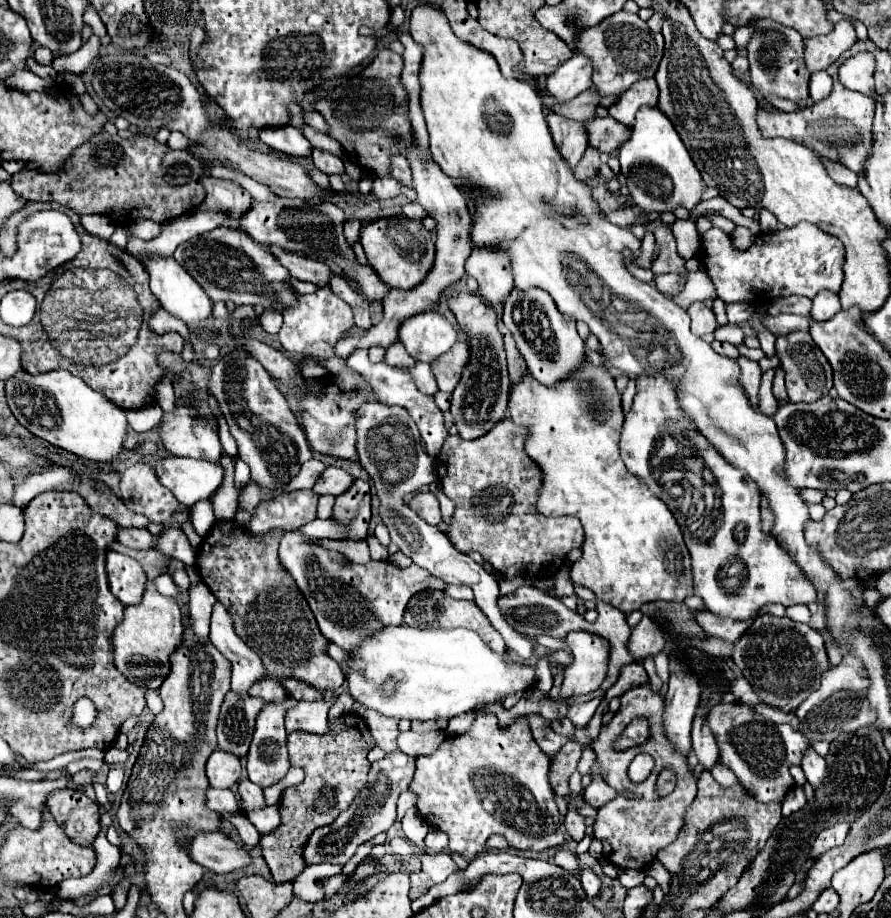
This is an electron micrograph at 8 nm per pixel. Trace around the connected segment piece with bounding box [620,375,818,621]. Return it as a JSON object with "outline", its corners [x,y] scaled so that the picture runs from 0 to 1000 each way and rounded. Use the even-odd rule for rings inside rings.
{"outline":[[[723,411],[723,415],[714,415],[714,430],[707,448],[703,450],[698,476],[696,476],[696,498],[700,507],[718,522],[725,524],[727,533],[741,541],[752,557],[756,559],[765,581],[770,596],[777,607],[777,624],[779,624],[779,646],[790,653],[797,668],[808,672],[837,676],[842,674],[853,659],[857,657],[878,657],[880,661],[889,659],[907,659],[918,653],[914,637],[905,631],[905,624],[889,611],[889,607],[873,594],[873,589],[857,581],[853,574],[853,533],[840,520],[837,513],[822,509],[801,485],[783,469],[774,454],[765,454],[765,446],[761,443],[759,419],[745,411]],[[750,478],[759,480],[759,493],[741,498],[741,489]]]}

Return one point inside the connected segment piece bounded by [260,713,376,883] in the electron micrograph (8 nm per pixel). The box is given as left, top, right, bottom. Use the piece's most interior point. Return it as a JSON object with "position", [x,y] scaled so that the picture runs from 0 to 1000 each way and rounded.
{"position":[376,833]}

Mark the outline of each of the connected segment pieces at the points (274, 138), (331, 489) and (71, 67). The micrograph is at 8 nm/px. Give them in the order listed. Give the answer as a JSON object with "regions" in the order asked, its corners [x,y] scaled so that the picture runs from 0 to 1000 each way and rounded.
{"regions":[[[[325,136],[292,141],[290,149],[296,158],[305,160],[312,167],[321,167],[328,171],[348,171],[350,167],[350,158],[346,156],[346,151],[337,145],[337,141]]],[[[366,509],[364,515],[357,520],[355,528],[350,531],[350,535],[357,539],[384,539],[393,531],[395,524],[397,520],[391,517],[386,511]]],[[[103,38],[101,45],[90,56],[74,60],[74,62],[65,62],[65,64],[61,64],[58,71],[61,71],[63,77],[74,75],[74,77],[81,77],[85,82],[92,82],[101,73],[101,69],[105,66],[105,62],[110,60],[110,51],[112,51],[112,42]]]]}

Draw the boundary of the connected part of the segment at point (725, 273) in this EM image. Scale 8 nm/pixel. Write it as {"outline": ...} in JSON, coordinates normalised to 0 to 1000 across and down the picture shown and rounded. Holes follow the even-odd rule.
{"outline":[[[898,243],[889,249],[878,249],[871,254],[853,254],[837,273],[826,273],[816,256],[799,247],[788,258],[788,271],[788,286],[792,289],[795,302],[813,330],[837,328],[851,334],[862,332],[871,324],[884,321],[905,321],[911,326],[925,315],[941,319],[947,304],[945,265],[909,243]],[[815,306],[822,315],[815,315]]]}

